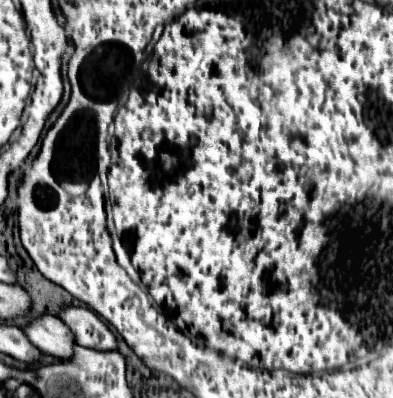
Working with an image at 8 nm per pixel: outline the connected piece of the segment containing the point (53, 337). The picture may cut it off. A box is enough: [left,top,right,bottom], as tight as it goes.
[22,314,74,360]

